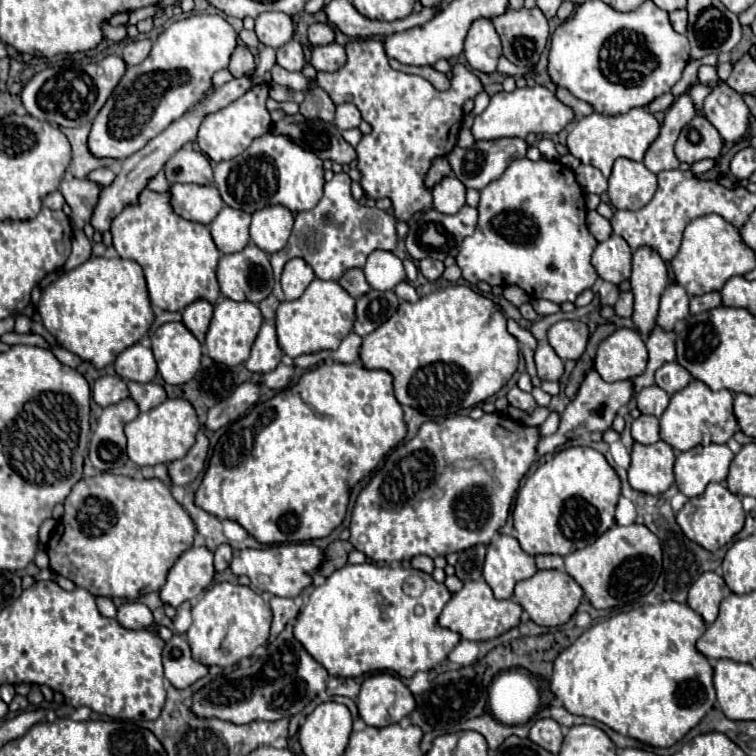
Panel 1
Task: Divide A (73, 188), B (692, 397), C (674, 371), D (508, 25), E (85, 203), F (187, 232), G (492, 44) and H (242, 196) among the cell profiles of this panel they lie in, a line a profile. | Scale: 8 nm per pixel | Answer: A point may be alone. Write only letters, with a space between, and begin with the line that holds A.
A E
B
C
D
F
G
H

